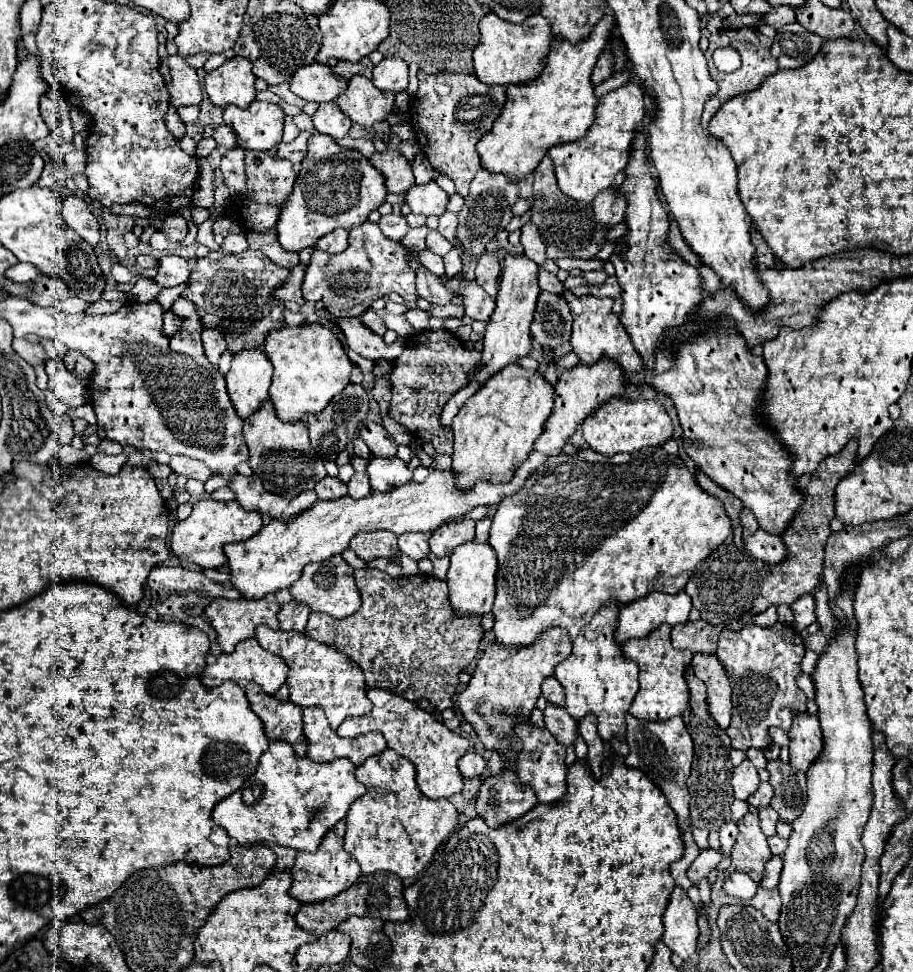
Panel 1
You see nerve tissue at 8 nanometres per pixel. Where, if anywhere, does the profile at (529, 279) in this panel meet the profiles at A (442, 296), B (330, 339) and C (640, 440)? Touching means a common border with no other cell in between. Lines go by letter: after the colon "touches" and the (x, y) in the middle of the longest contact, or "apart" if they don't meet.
A: apart
B: apart
C: apart

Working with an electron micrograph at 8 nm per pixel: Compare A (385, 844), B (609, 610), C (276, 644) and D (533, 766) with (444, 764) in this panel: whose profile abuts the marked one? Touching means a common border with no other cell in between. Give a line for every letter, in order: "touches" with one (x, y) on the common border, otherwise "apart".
A: touches (415, 775)
B: apart
C: touches (358, 715)
D: apart

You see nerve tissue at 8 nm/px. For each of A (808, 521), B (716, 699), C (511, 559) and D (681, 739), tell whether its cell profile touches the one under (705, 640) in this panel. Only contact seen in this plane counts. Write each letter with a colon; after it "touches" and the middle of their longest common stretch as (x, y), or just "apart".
A: touches (712, 623)
B: touches (704, 653)
C: touches (680, 622)
D: apart

